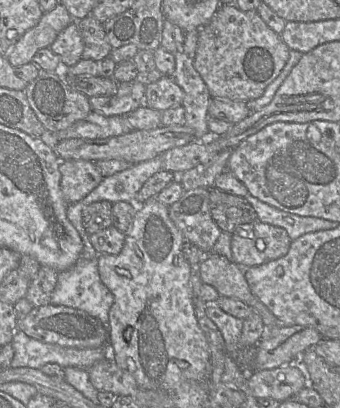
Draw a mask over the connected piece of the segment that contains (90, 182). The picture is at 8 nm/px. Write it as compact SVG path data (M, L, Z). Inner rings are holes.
M62 160L61 191L68 204L81 201L103 180L94 162L88 160Z

